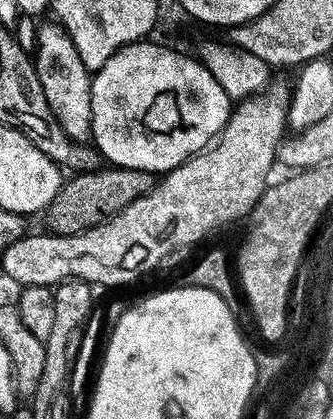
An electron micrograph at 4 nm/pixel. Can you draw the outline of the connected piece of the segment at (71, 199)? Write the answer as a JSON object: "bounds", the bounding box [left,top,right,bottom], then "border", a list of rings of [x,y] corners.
{"bounds":[46,166,158,235],"border":[[[114,166],[98,171],[82,171],[73,174],[71,178],[63,184],[56,199],[46,208],[46,216],[52,222],[51,230],[58,235],[76,235],[114,218],[132,201],[150,193],[158,182],[153,172]]]}

